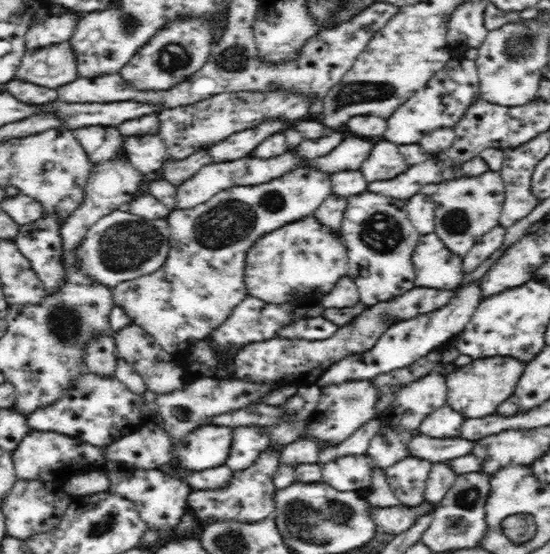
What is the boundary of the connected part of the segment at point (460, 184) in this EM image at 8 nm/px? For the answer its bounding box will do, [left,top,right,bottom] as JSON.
[432,170,505,259]

